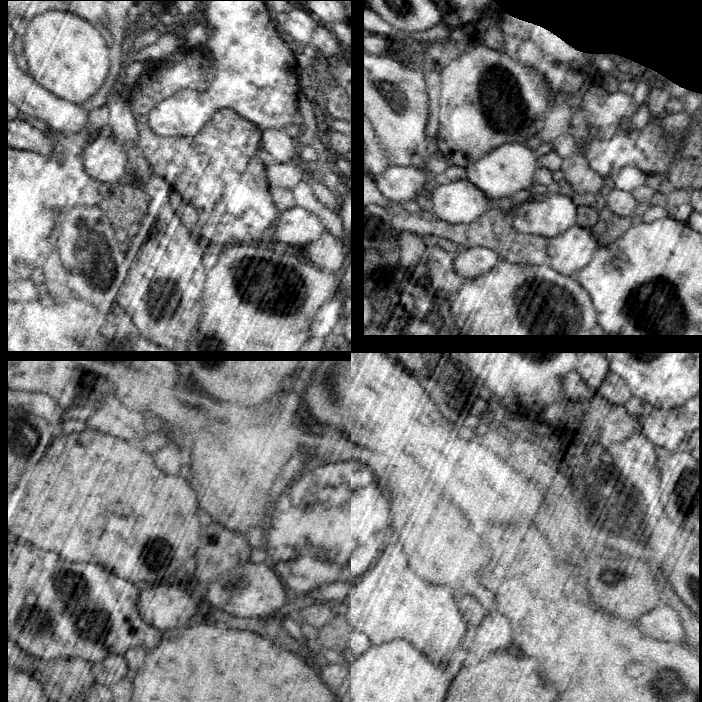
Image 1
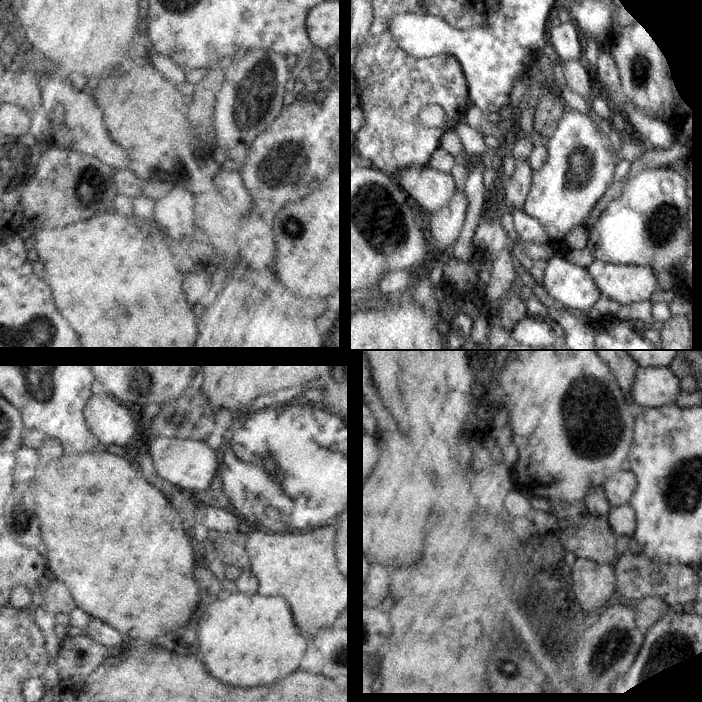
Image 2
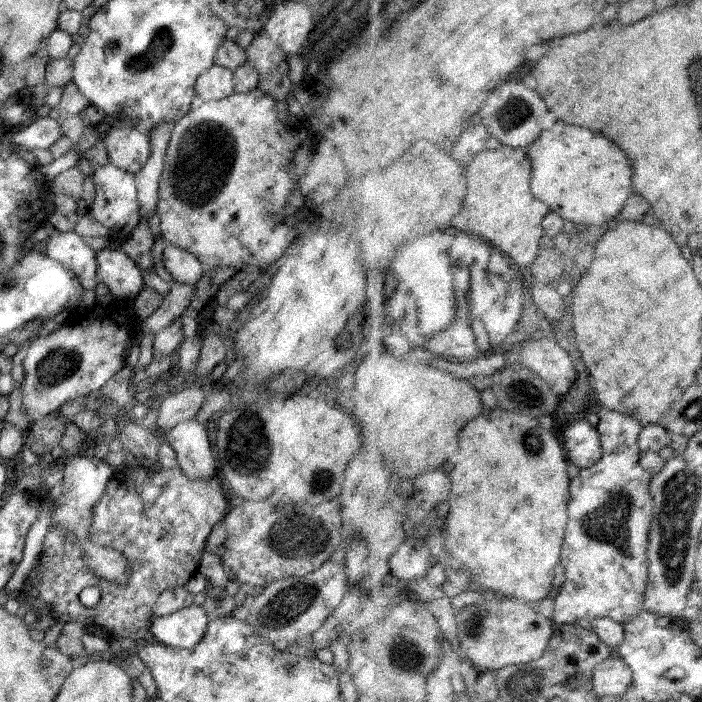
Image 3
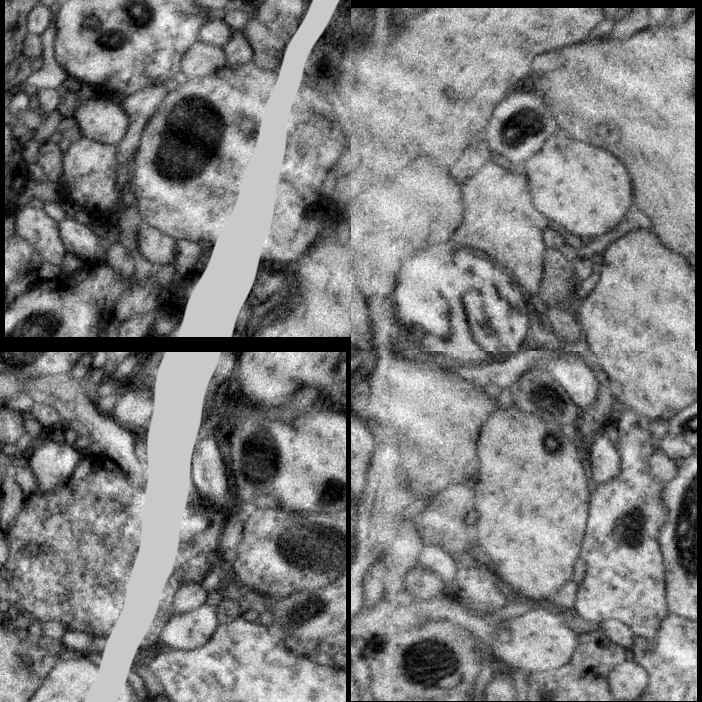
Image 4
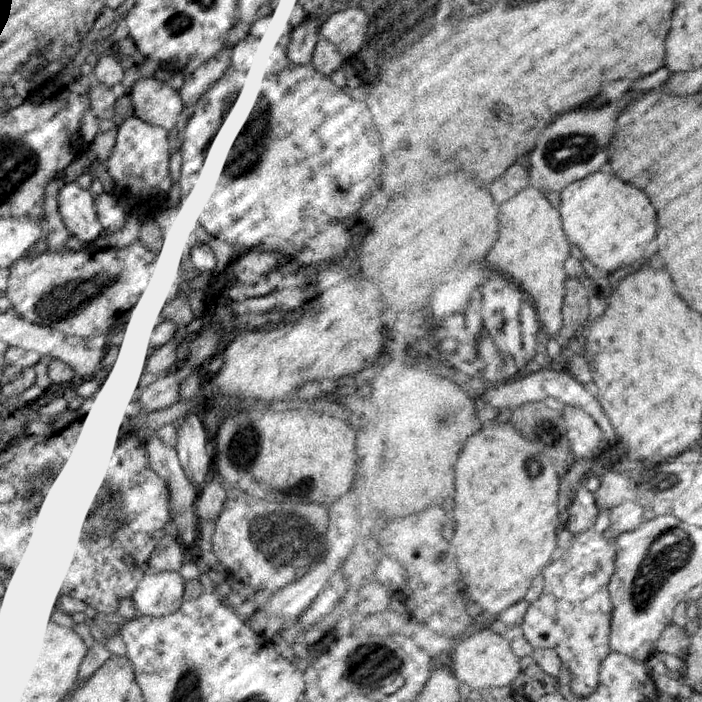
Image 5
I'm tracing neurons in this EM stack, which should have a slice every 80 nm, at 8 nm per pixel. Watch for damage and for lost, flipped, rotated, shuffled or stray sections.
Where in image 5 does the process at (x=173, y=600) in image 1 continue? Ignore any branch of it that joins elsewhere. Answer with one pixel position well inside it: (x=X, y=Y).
(x=583, y=513)

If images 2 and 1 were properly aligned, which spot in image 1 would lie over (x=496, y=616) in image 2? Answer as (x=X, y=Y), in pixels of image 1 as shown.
(x=577, y=545)

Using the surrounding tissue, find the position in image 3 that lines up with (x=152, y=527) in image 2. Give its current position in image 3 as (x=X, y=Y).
(x=602, y=321)

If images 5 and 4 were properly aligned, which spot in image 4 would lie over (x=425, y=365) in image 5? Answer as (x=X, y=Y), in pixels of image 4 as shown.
(x=413, y=351)

